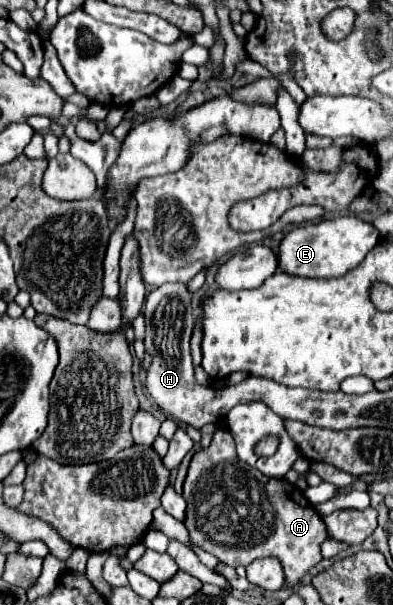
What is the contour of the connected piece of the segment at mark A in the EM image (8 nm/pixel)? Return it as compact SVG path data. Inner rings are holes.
M217 430L211 444L193 454L189 472L183 486L183 498L187 500L187 520L185 526L191 534L191 542L211 552L219 562L227 566L249 566L257 558L273 556L281 562L285 582L283 588L297 584L305 572L321 562L319 544L327 538L325 524L321 516L307 502L305 494L297 490L295 484L289 484L283 478L267 478L249 464L237 460L235 442L227 430Z

